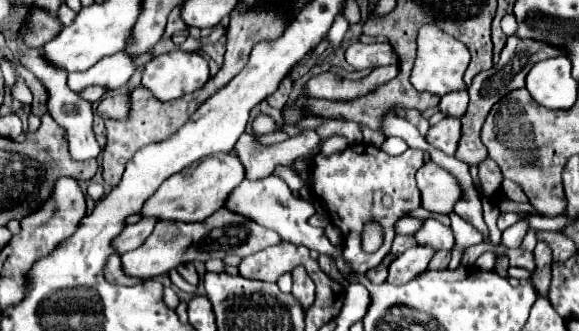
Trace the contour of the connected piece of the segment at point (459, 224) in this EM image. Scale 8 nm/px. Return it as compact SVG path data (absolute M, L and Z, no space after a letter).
M451 212L451 214L447 214L449 218L451 218L451 228L453 228L453 234L455 234L455 242L457 242L457 246L455 246L455 250L453 250L453 258L451 258L451 262L449 262L449 268L457 268L457 262L461 260L461 252L463 252L463 248L467 248L467 246L473 246L473 244L481 244L483 242L483 234L475 228L475 226L471 226L469 222L465 222L461 216L457 216L455 212Z

